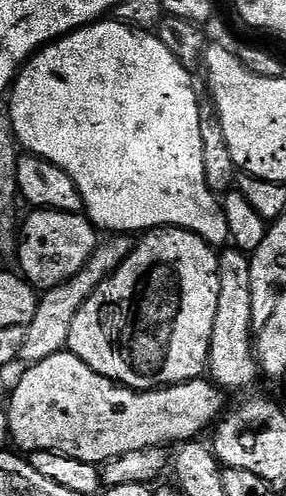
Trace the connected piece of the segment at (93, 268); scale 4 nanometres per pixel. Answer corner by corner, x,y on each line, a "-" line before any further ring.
115,233
104,238
89,257
89,261
73,278
39,295
37,313
33,313
29,333
25,333
25,341
19,350
19,359
25,361
24,364
40,363
45,361
45,357
53,357
58,351
66,348
73,317
77,317
81,305
85,305
87,298
126,261
132,246
132,236
127,233

